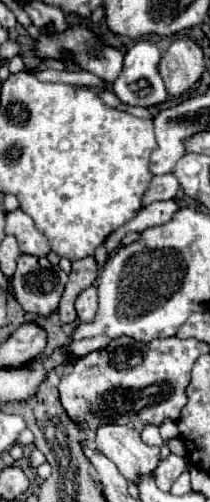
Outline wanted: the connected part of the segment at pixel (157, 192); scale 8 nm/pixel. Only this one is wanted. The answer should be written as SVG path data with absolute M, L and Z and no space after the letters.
M152 184L144 194L146 200L142 200L142 206L148 206L156 200L170 200L174 196L176 196L176 186L172 186L172 184Z

